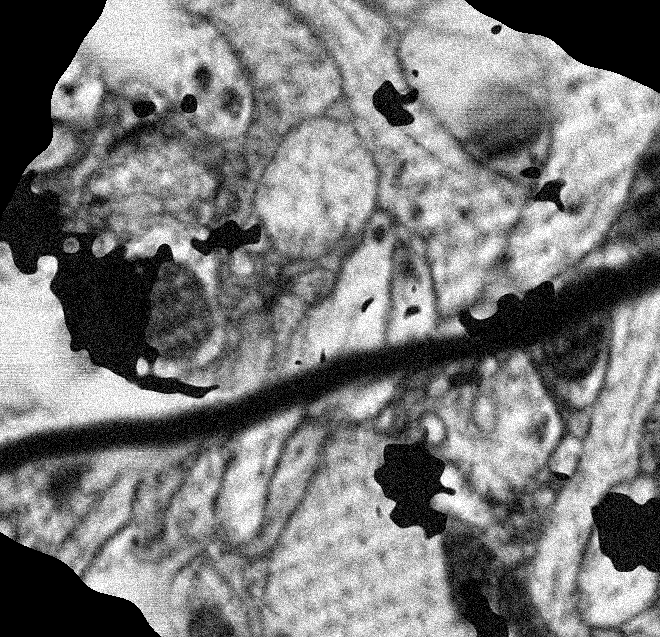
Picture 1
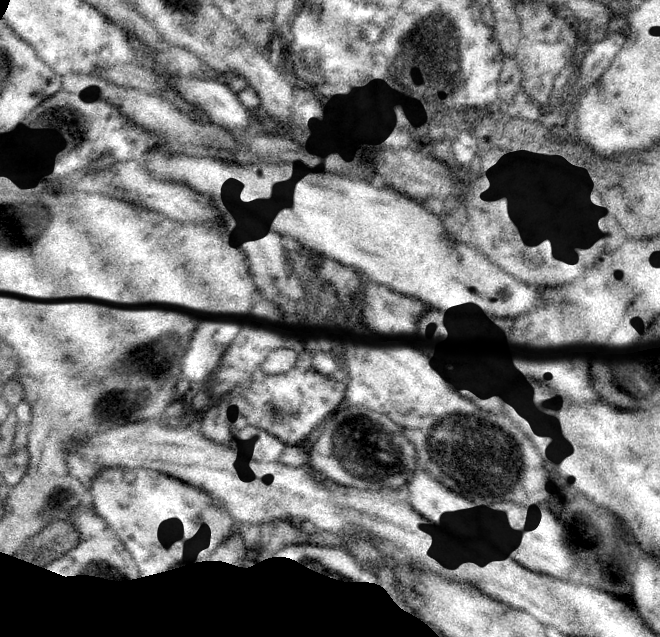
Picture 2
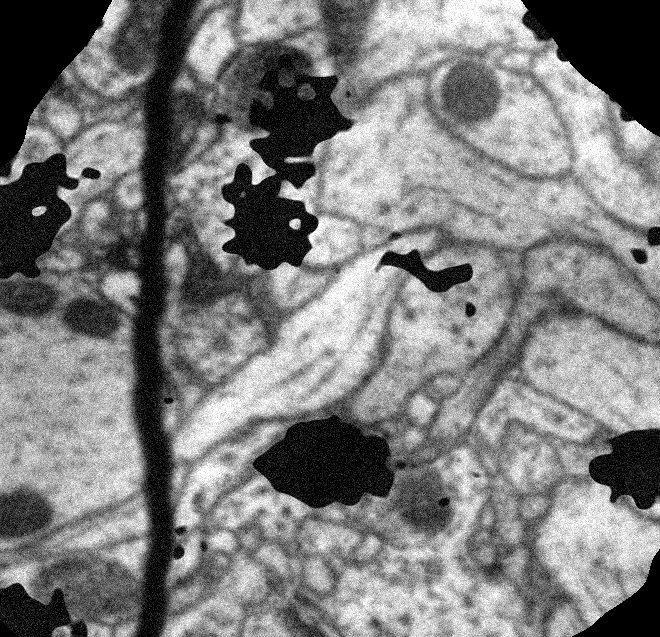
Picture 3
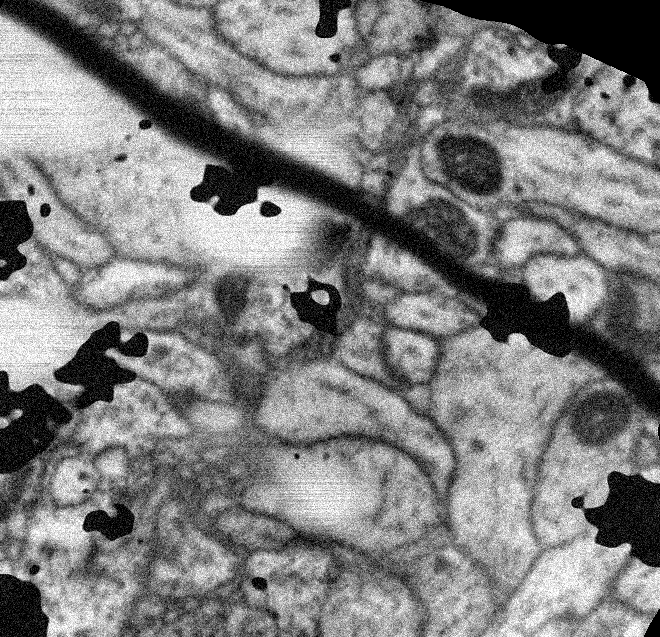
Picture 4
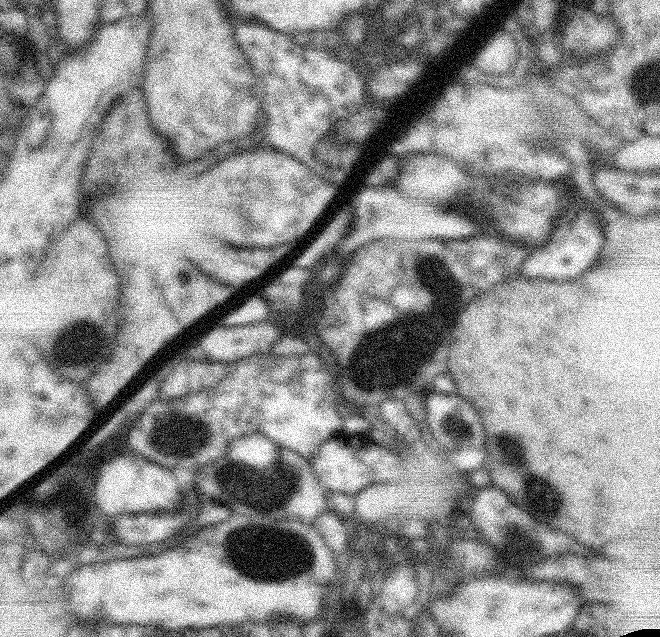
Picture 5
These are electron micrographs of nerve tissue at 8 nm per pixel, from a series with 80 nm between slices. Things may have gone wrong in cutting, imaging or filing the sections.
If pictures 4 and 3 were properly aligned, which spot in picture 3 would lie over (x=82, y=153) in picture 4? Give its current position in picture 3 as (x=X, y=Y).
(x=81, y=477)

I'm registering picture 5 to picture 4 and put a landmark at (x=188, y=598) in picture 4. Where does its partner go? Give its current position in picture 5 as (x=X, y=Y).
(x=396, y=48)

